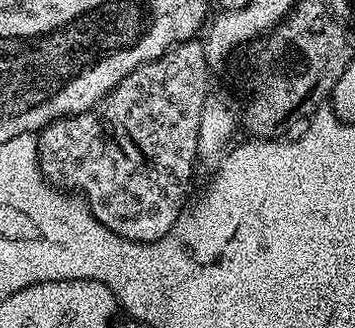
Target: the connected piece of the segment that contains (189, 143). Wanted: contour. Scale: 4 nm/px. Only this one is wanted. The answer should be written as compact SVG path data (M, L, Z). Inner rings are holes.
M202 40L181 42L164 52L164 56L136 68L88 112L58 118L40 131L38 166L42 175L51 186L81 195L96 220L121 238L130 242L159 242L184 214L182 205L198 162L200 112L204 112L206 95L212 90L210 73L212 67Z

